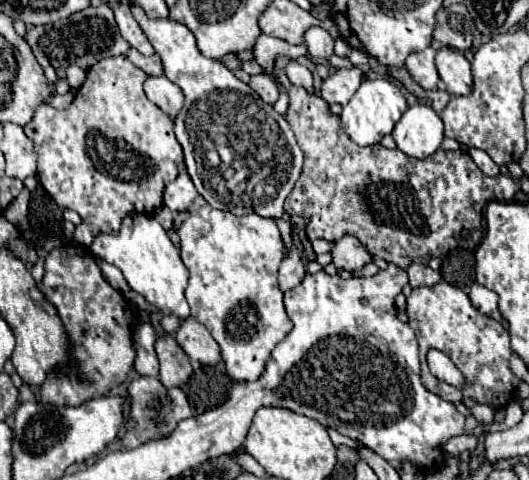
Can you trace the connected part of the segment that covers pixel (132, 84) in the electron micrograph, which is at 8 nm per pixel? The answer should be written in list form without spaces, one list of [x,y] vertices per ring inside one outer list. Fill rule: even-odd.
[[[124,55],[108,57],[92,65],[86,71],[84,85],[76,91],[76,97],[68,109],[54,109],[42,103],[32,121],[24,127],[24,133],[32,139],[38,153],[38,181],[52,195],[58,207],[76,211],[84,221],[90,223],[92,233],[118,233],[122,219],[128,213],[152,215],[162,205],[162,191],[168,181],[176,179],[180,169],[186,169],[182,147],[174,135],[174,121],[148,101],[142,83],[146,73],[134,67]],[[126,155],[142,157],[142,167],[134,167]]]

